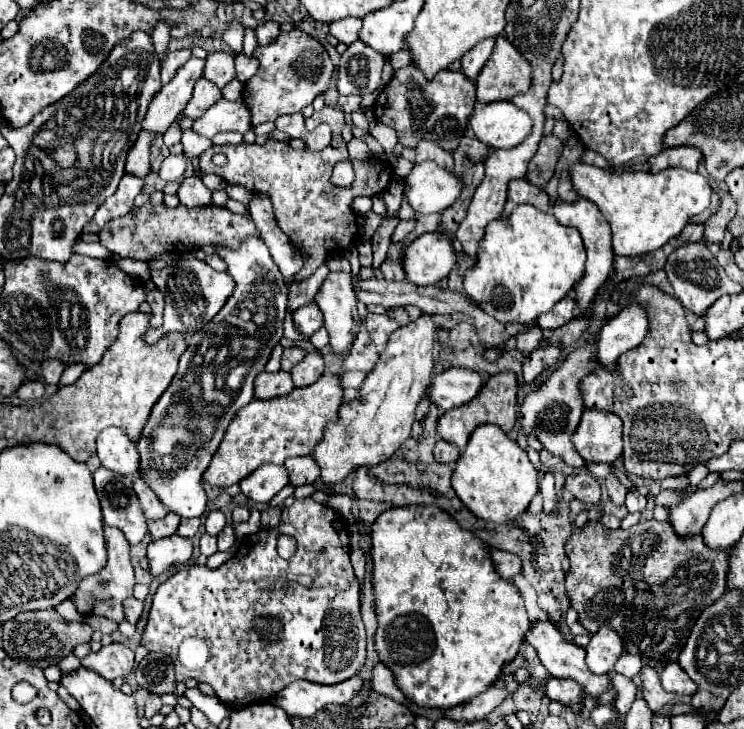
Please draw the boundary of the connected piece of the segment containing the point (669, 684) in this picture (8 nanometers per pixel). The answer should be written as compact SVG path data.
M669 662L669 666L665 666L665 670L659 676L667 692L675 692L681 696L693 696L697 692L697 684L691 682L691 678L685 674L685 670L681 670L677 662Z

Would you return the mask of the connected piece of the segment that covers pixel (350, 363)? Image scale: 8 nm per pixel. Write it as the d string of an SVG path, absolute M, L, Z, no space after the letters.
M357 301L357 310L361 318L361 328L359 328L359 334L355 338L355 344L353 344L349 356L343 360L341 372L349 372L349 370L369 372L377 364L377 358L379 358L379 352L377 352L375 344L371 342L365 326L365 320L369 312L366 306L359 301Z

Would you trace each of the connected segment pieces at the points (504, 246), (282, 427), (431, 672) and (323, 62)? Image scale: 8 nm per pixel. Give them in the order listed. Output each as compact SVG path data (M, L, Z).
M521 204L509 218L501 218L487 226L485 238L479 246L479 258L465 274L465 294L475 300L489 316L499 322L531 324L539 314L549 312L585 274L585 248L577 228L563 226L551 212L541 212L535 206Z
M323 374L315 384L295 388L287 396L253 400L249 406L241 408L229 424L229 430L225 432L225 438L221 440L221 446L203 478L211 486L225 488L241 482L263 464L281 466L291 456L311 454L313 446L323 438L325 424L337 422L339 418L339 408L343 404L343 388L339 380L341 378L337 374Z
M431 504L385 510L371 526L371 538L371 582L379 620L375 648L403 694L419 708L447 710L493 686L503 668L517 656L525 630L529 630L529 618L519 590L493 568L489 548L473 532L463 530L445 510Z
M293 28L287 34L279 34L277 40L269 46L257 46L253 56L259 60L257 74L245 84L243 100L251 110L253 126L277 120L283 114L301 112L315 96L323 94L329 88L333 74L333 64L327 50L309 34L299 28Z

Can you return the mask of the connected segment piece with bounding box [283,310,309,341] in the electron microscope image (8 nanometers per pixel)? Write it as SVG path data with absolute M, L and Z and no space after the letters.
M286 310L286 316L285 320L283 322L283 332L284 337L296 341L296 340L305 340L309 341L309 338L301 334L296 328L293 327L293 320L292 320L292 314L289 312L289 310Z

